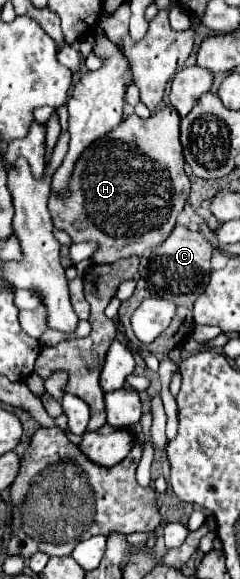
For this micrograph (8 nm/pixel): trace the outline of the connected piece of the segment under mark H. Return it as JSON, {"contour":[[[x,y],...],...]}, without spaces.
{"contour":[[[163,108],[147,120],[131,114],[79,156],[67,198],[51,192],[49,212],[53,224],[65,230],[73,242],[97,242],[99,248],[91,256],[95,264],[143,256],[147,248],[161,244],[171,234],[185,206],[189,178],[183,166],[175,108]]]}

